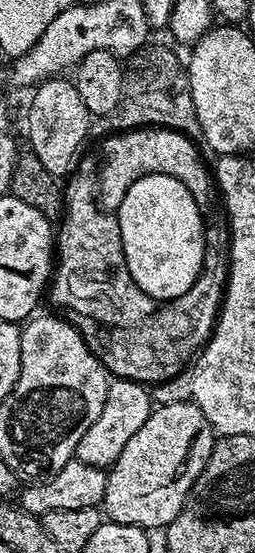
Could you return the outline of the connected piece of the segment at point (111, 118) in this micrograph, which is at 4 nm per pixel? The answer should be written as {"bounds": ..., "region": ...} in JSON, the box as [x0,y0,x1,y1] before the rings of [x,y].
{"bounds":[104,42,204,141],"region":[[[147,42],[145,47],[135,51],[124,63],[122,76],[122,99],[116,110],[105,116],[104,123],[114,133],[133,131],[135,127],[171,127],[181,135],[195,141],[204,140],[204,129],[196,117],[196,105],[192,101],[190,76],[187,68],[178,60],[173,46]]]}

